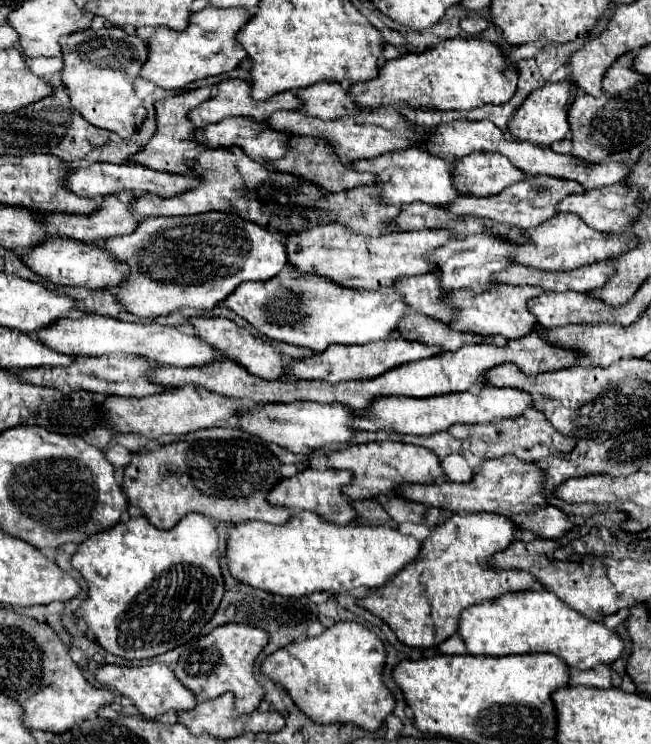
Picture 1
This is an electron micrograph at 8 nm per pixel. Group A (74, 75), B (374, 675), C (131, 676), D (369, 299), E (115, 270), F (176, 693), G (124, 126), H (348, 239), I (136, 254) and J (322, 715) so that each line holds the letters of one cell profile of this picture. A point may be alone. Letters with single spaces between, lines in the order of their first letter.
A G
B J
C F
D
E
H
I

